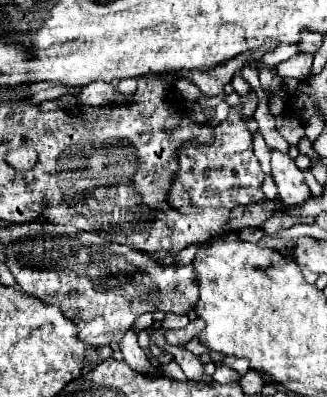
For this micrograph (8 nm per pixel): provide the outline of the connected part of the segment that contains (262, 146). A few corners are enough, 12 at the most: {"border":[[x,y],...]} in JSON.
{"border":[[261,133],[253,135],[261,169],[271,175],[271,149]]}

